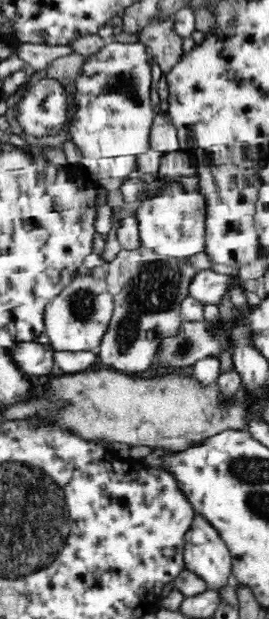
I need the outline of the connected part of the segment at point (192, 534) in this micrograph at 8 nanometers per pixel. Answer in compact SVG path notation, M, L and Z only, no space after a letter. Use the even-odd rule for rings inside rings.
M195 512L184 541L186 567L203 578L211 589L225 586L232 576L234 559L227 543L202 512Z

